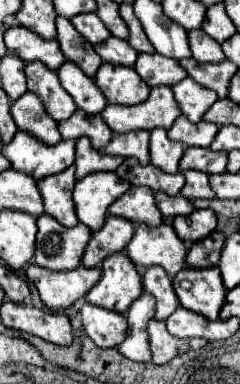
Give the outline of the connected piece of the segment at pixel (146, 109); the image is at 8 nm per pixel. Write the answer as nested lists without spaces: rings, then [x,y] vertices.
[[[158,86],[150,92],[148,100],[136,106],[116,106],[108,104],[102,112],[104,122],[112,132],[132,132],[132,130],[154,130],[154,128],[170,128],[174,120],[182,112],[172,96],[172,90],[166,86]]]

